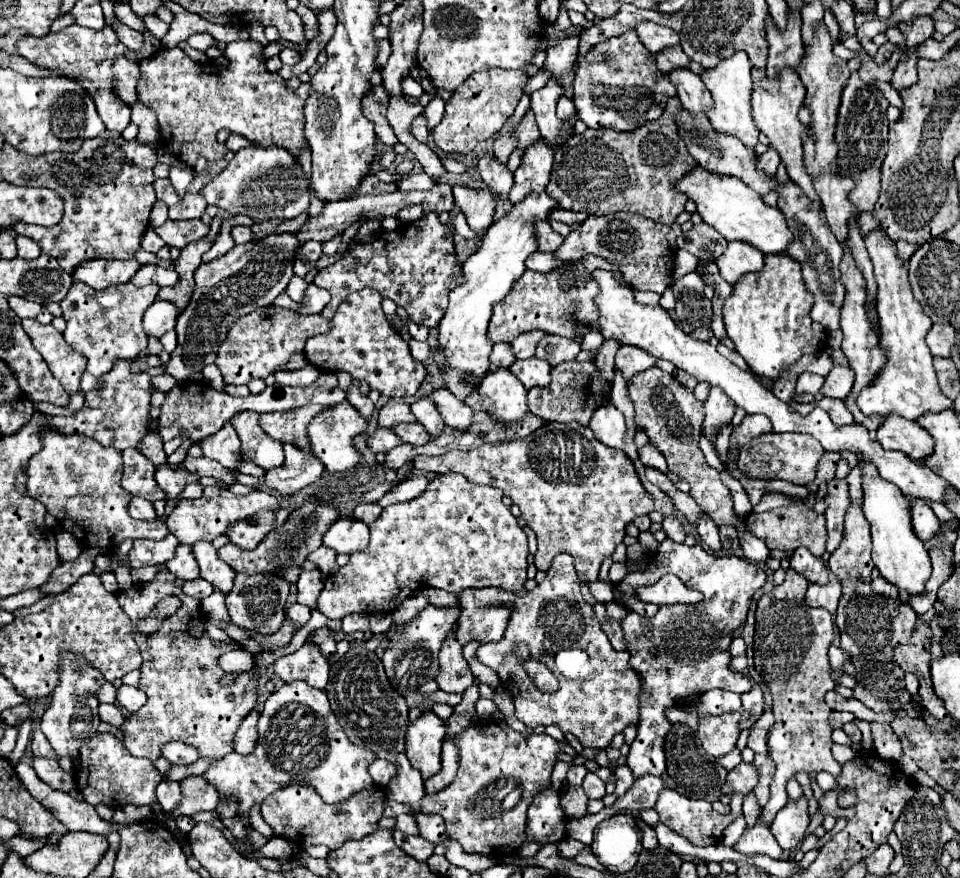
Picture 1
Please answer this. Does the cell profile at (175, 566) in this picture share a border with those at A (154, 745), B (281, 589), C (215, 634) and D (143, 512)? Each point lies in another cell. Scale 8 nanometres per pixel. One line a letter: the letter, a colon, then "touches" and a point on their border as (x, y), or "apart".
A: touches (170, 572)
B: apart
C: apart
D: apart

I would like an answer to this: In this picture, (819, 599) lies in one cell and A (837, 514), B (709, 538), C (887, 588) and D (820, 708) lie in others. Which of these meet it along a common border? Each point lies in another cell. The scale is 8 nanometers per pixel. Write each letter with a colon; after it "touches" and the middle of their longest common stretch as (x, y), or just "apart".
A: apart
B: apart
C: apart
D: touches (814, 606)

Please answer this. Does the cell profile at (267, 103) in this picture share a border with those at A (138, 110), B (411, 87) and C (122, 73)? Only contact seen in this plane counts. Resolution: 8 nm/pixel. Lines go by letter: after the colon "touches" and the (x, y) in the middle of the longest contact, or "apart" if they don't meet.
A: touches (155, 116)
B: apart
C: touches (138, 80)

